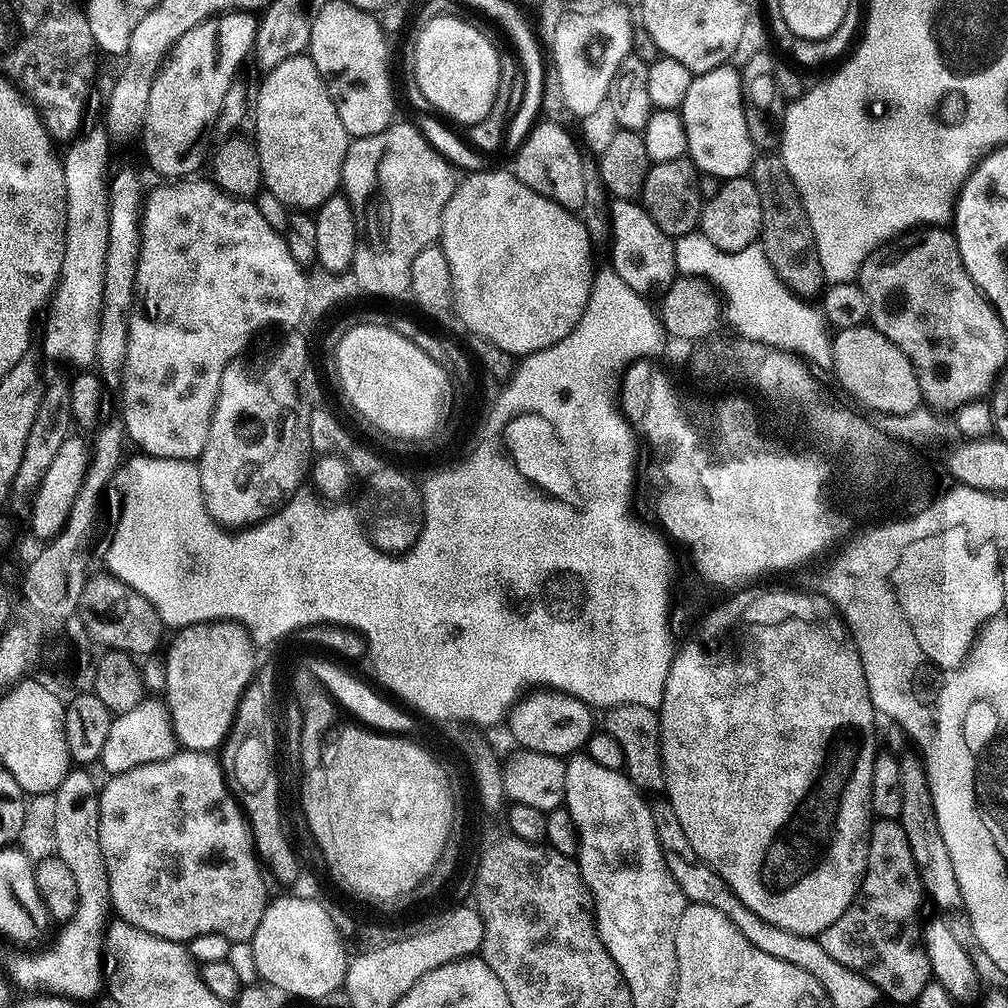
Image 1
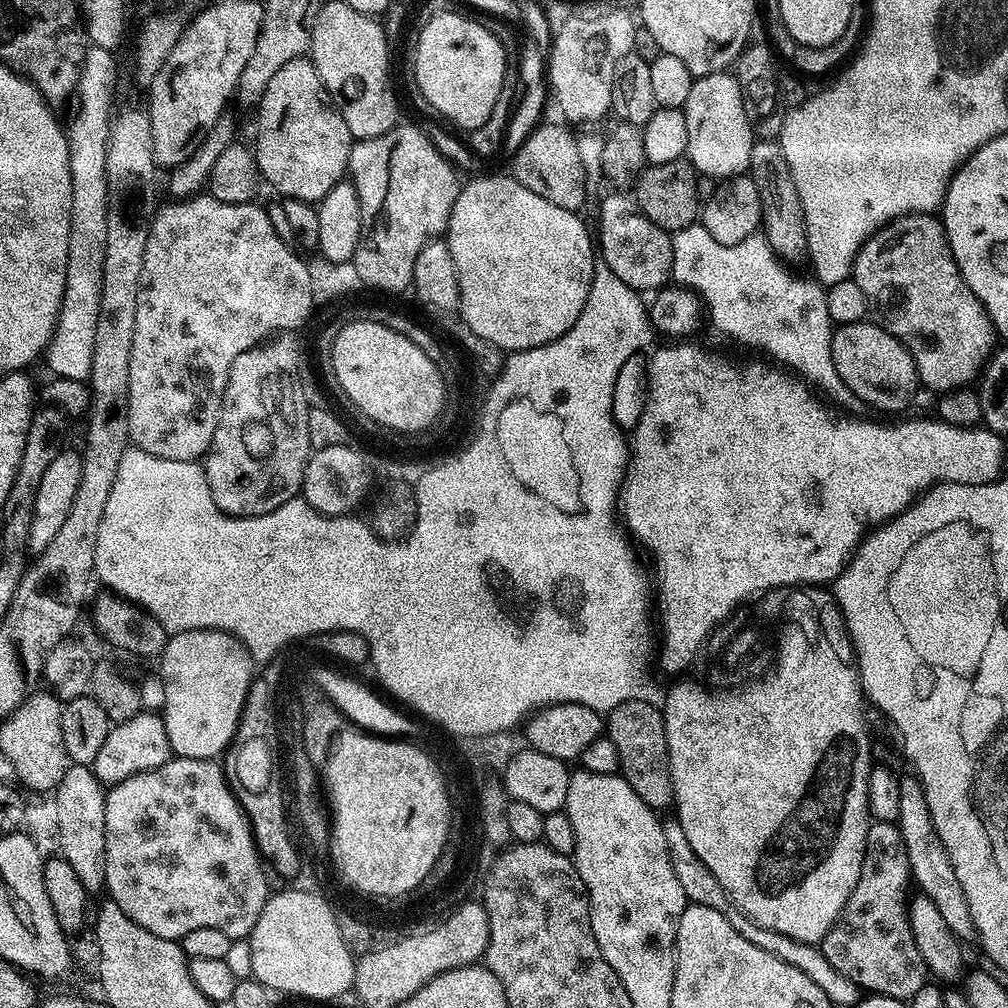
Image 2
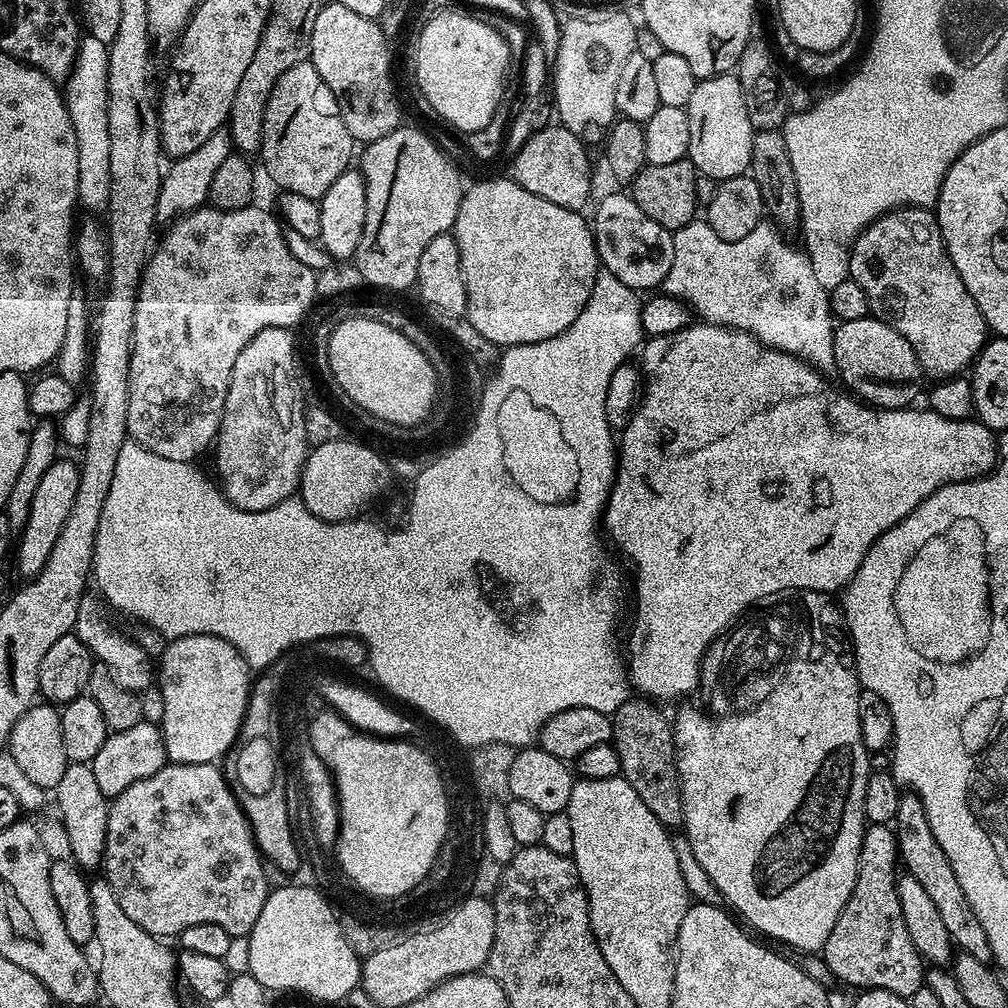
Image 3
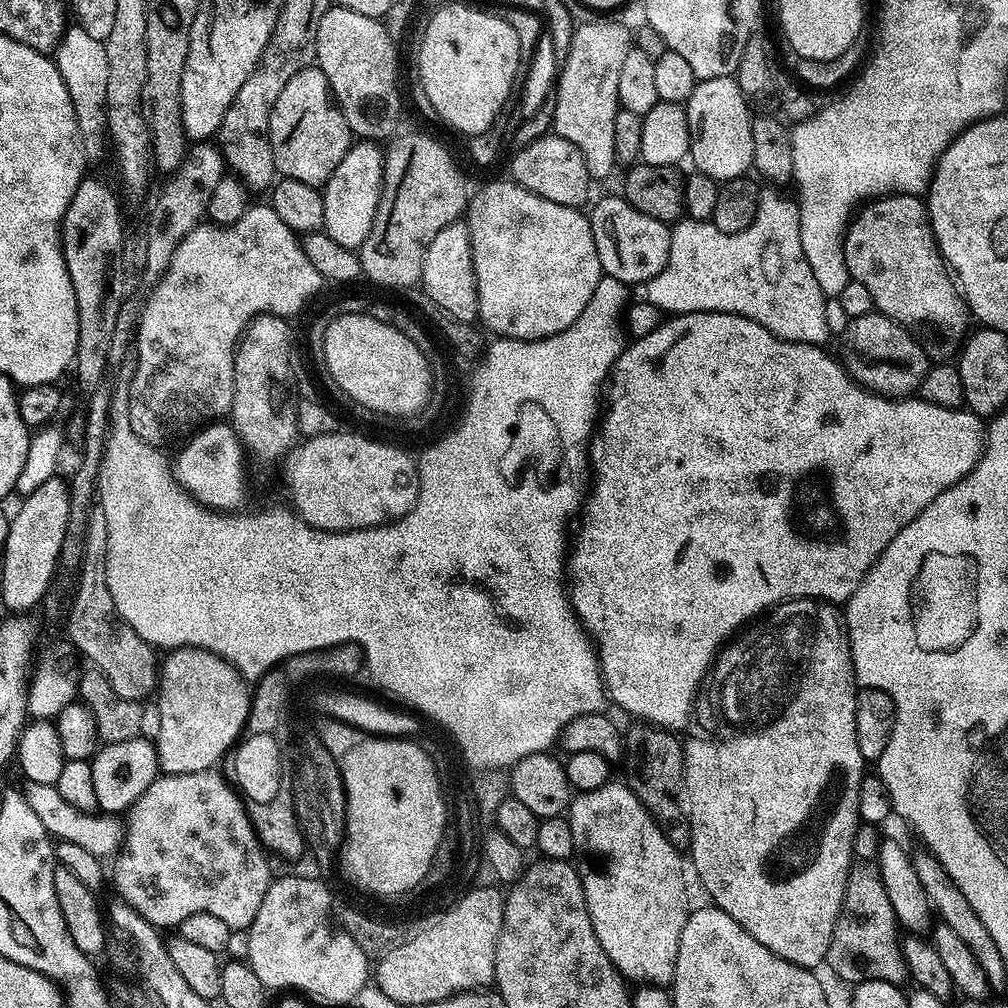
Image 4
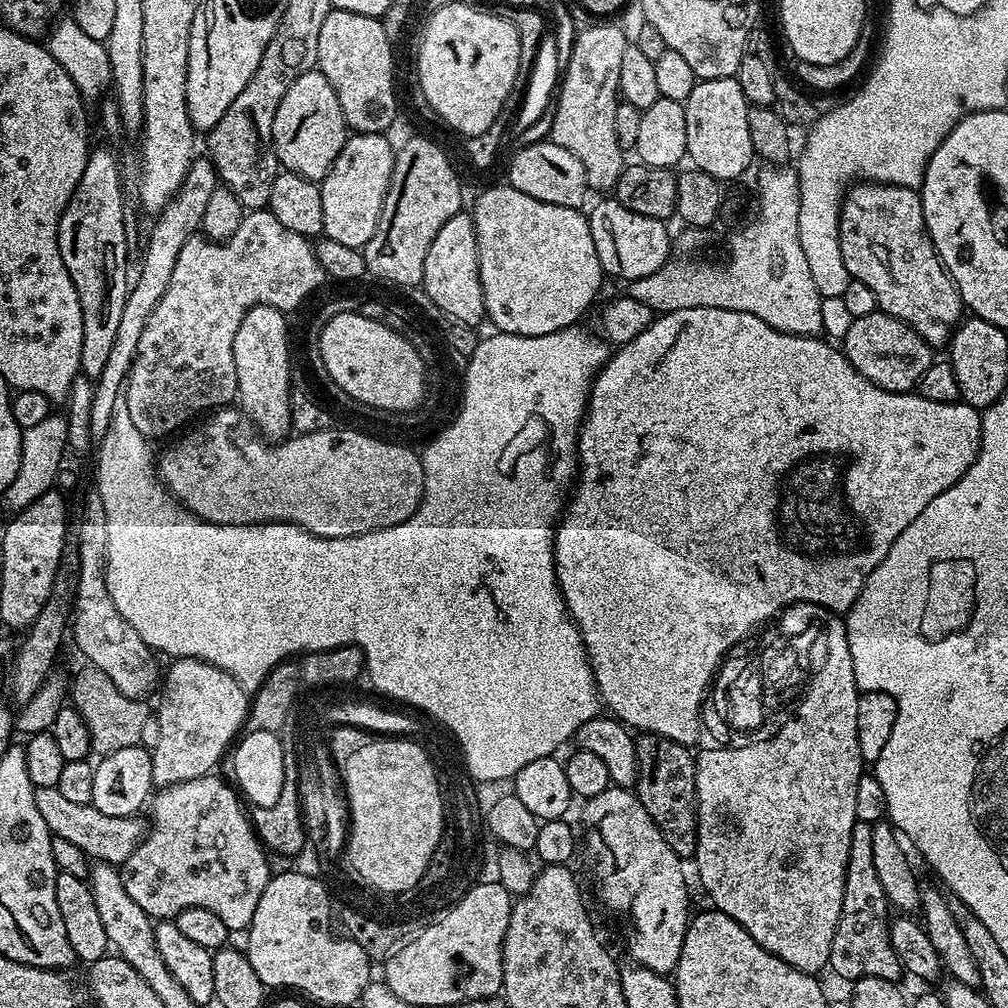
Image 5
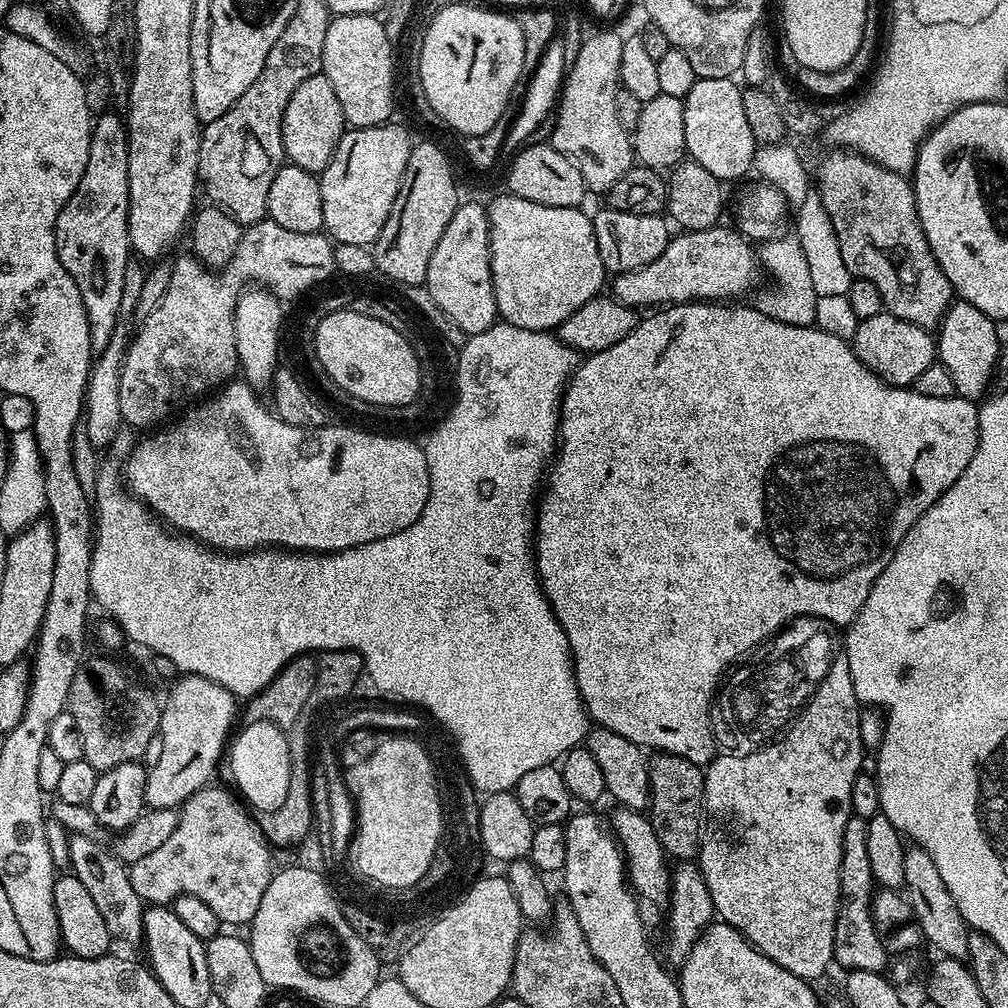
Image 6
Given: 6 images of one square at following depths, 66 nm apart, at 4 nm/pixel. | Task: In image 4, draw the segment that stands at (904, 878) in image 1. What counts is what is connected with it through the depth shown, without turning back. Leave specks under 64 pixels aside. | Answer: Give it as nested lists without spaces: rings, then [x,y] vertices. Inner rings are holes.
[[[872,826],[856,829],[856,851],[852,861],[852,871],[848,873],[848,885],[844,891],[844,901],[830,938],[827,962],[839,977],[853,986],[877,980],[897,986],[909,979],[908,963],[904,960],[902,929],[890,906],[886,886],[880,877],[877,857],[880,854],[881,833]]]

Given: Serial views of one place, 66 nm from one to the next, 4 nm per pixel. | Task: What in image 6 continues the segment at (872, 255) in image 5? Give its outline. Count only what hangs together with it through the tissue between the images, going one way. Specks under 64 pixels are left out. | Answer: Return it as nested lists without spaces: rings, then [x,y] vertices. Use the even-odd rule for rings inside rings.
[[[855,150],[832,151],[836,152],[830,153],[820,164],[820,189],[818,189],[818,195],[836,231],[838,246],[842,250],[842,262],[846,262],[846,270],[850,270],[855,279],[874,282],[874,286],[878,286],[879,292],[882,293],[882,302],[887,311],[893,312],[898,318],[909,320],[923,328],[935,329],[939,325],[941,318],[948,313],[948,307],[954,303],[954,293],[952,283],[946,278],[942,266],[938,266],[938,262],[930,250],[930,242],[926,242],[926,234],[922,230],[922,222],[918,218],[918,206],[916,205],[916,195],[912,189],[911,179],[907,175],[886,170],[881,164],[876,164],[872,160],[866,159]]]

